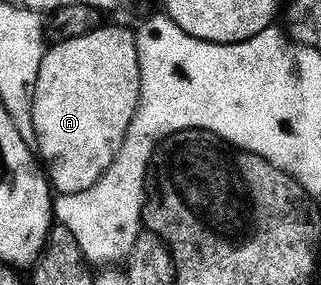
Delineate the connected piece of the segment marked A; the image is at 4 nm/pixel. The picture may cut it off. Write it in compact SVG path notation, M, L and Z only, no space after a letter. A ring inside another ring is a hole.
M106 22L101 28L80 34L80 38L51 43L42 56L32 98L32 140L35 140L37 155L55 193L90 188L96 178L115 163L114 155L116 150L120 150L120 142L124 142L124 134L128 130L128 122L132 122L140 94L140 66L134 38L135 33L131 29L129 32Z

